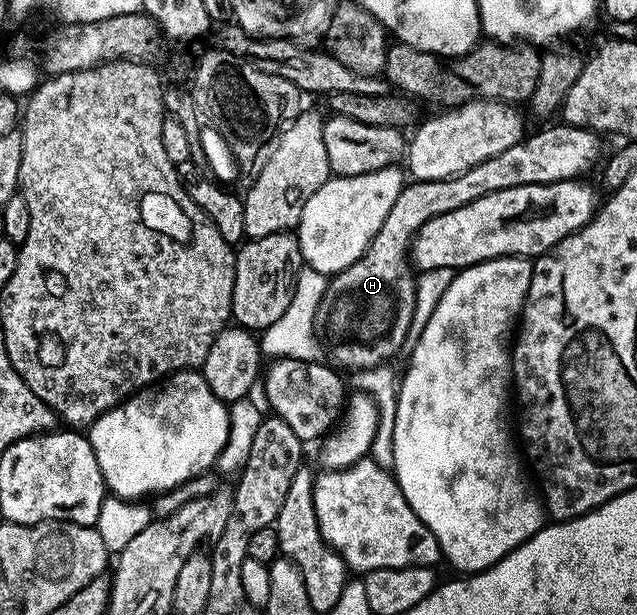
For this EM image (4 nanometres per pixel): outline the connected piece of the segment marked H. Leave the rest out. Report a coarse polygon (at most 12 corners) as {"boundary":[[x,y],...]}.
{"boundary":[[564,122],[458,176],[406,183],[314,318],[338,370],[405,348],[411,245],[495,190],[572,180],[598,133]]}

